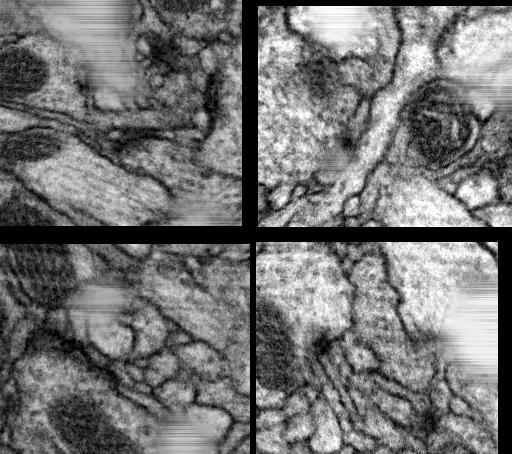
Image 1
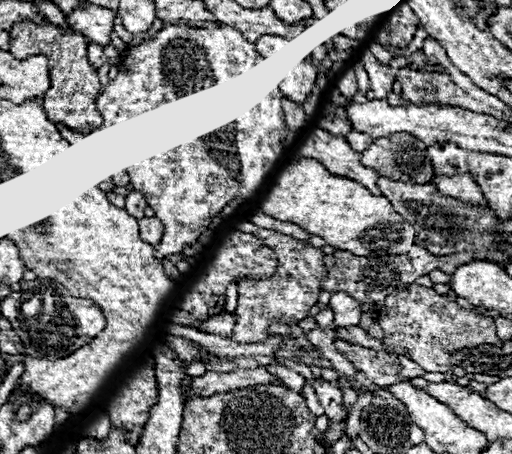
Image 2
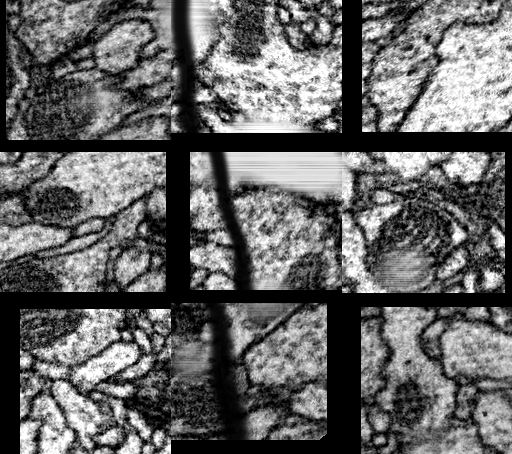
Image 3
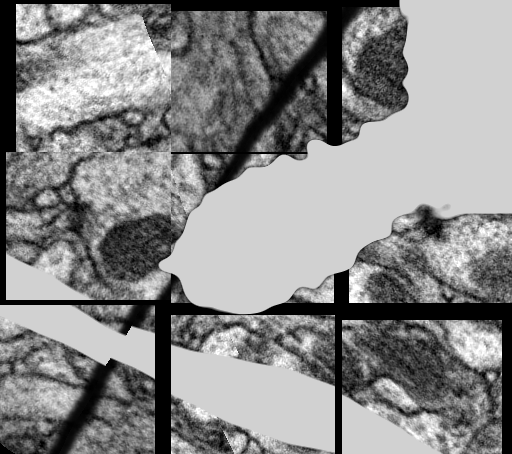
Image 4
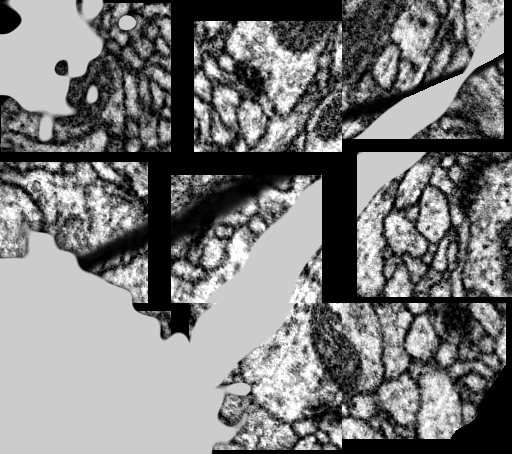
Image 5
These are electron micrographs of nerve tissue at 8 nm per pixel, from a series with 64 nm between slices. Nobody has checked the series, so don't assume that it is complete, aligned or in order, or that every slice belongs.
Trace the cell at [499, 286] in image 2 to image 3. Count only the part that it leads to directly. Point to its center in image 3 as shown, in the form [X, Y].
[3, 243]

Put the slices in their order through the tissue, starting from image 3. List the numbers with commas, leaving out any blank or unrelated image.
3, 1, 5, 4, 2

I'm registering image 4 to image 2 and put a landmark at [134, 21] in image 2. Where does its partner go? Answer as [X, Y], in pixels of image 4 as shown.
[64, 250]

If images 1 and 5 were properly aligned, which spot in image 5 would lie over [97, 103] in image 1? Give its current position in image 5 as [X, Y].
[264, 121]

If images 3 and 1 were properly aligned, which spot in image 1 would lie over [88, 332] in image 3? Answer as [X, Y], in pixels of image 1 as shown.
[59, 61]

